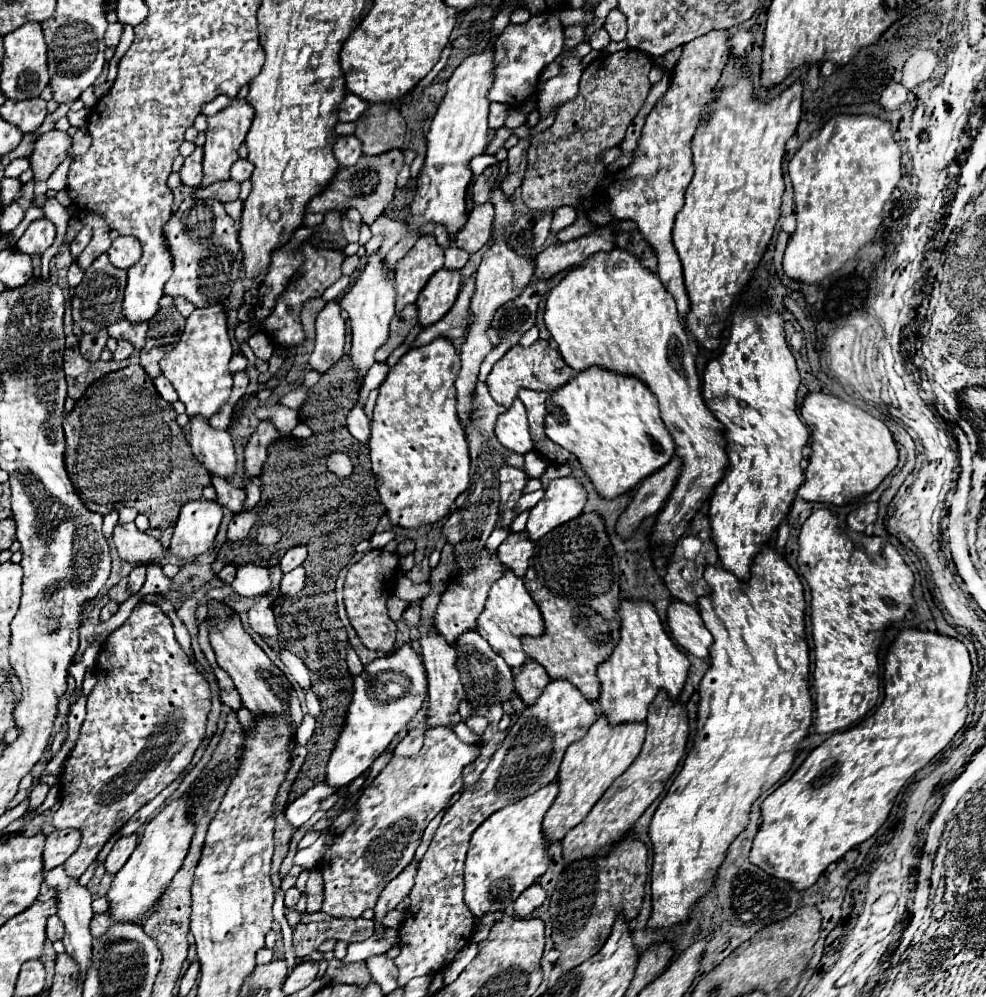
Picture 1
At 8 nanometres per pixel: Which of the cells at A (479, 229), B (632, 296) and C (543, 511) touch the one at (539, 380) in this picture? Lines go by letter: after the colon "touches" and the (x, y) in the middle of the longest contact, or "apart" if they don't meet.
A: apart
B: touches (561, 356)
C: apart

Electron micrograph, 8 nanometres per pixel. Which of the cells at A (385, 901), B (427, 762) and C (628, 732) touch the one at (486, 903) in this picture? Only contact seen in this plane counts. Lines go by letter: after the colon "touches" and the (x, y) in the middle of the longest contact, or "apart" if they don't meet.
A: apart
B: apart
C: touches (547, 810)

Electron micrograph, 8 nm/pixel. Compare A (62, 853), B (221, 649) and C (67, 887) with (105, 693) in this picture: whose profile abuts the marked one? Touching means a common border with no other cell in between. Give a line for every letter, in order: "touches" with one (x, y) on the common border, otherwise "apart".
A: touches (79, 840)
B: apart
C: touches (68, 874)

